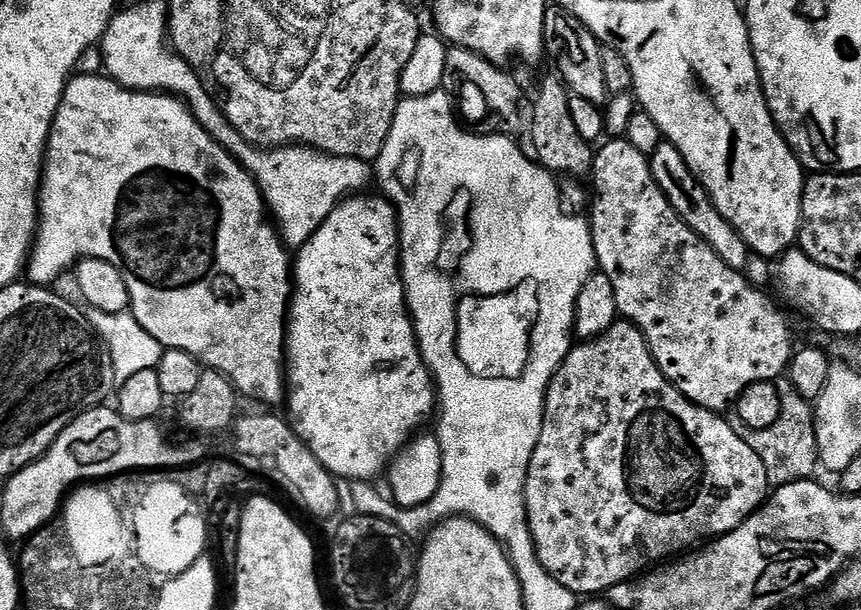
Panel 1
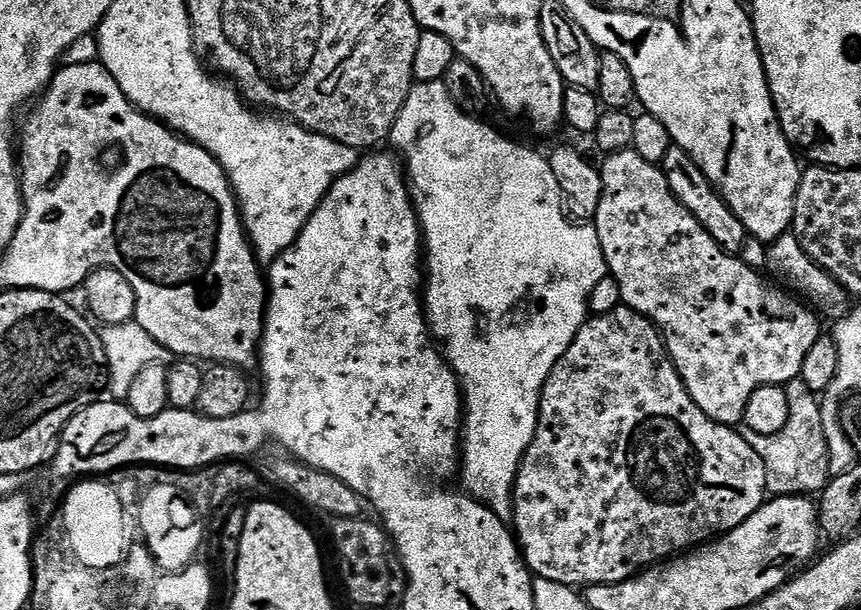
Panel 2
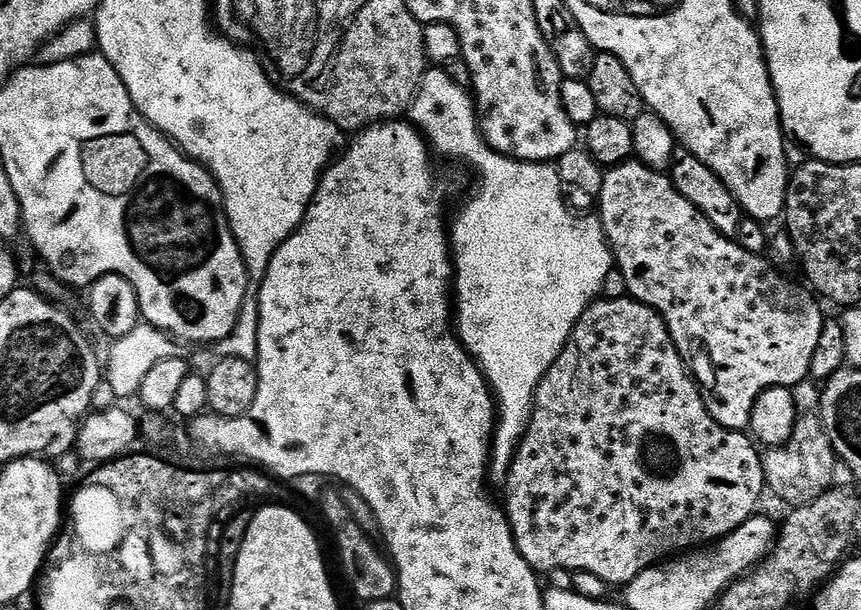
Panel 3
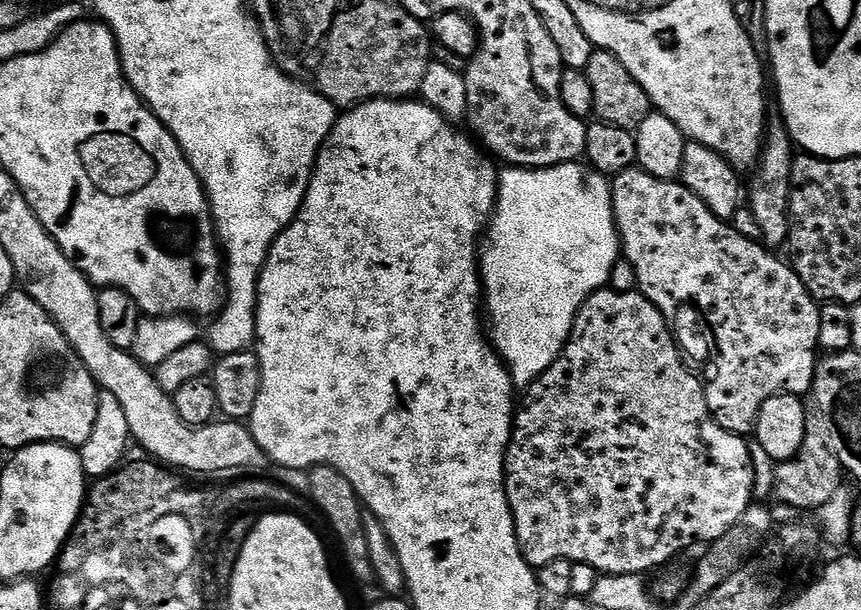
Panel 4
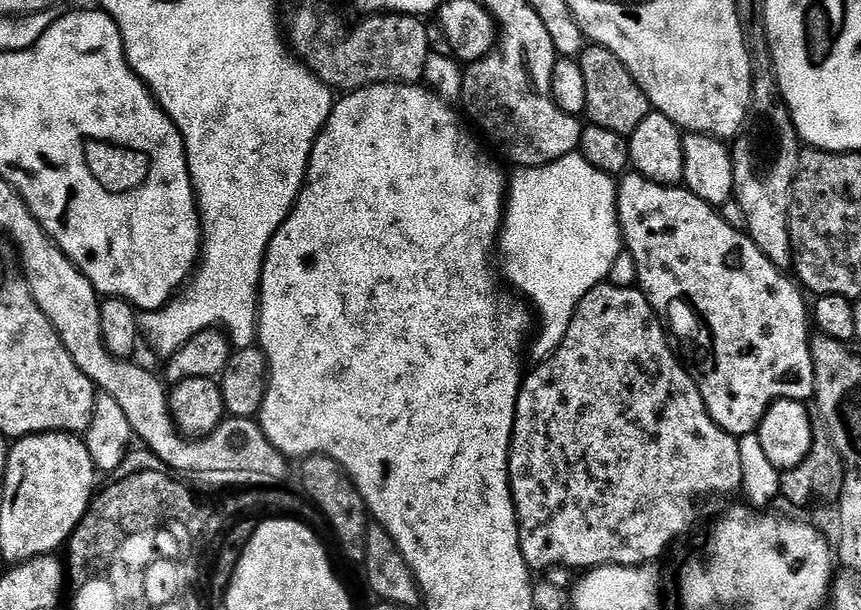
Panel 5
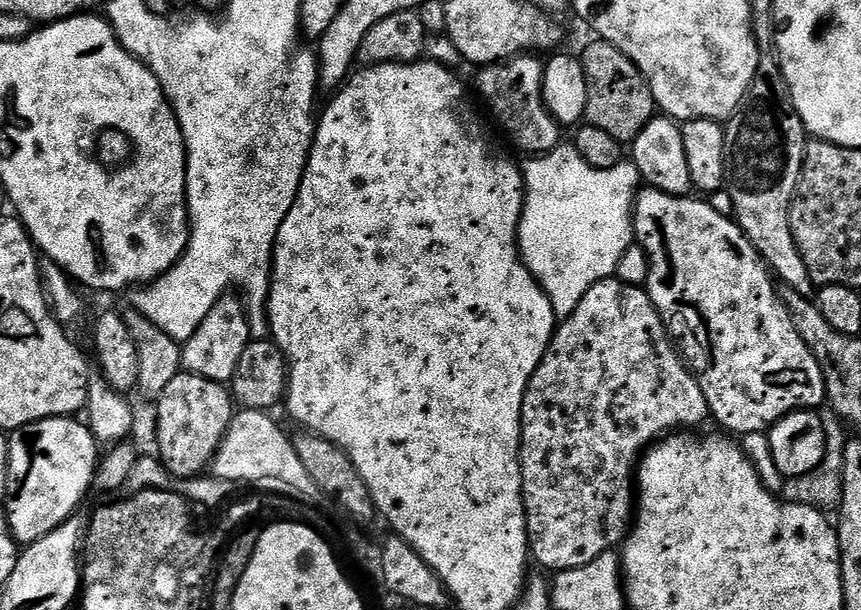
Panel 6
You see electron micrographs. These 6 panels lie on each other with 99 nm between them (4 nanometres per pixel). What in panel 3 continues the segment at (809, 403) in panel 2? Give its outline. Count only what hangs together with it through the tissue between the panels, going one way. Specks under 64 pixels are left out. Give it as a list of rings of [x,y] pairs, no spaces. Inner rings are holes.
[[[811,379],[803,380],[792,388],[796,407],[794,432],[778,448],[767,449],[763,453],[764,483],[769,493],[773,492],[788,506],[799,506],[814,502],[822,493],[833,487],[838,469],[838,457],[832,448],[830,438],[822,426],[820,417],[820,388]]]

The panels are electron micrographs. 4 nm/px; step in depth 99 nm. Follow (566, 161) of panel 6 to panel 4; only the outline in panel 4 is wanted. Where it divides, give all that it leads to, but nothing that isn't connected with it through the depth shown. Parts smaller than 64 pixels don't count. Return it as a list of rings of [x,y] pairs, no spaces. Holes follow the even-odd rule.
[[[573,162],[559,164],[553,168],[508,166],[499,173],[496,189],[496,210],[493,212],[491,220],[488,221],[488,227],[478,248],[478,267],[482,285],[482,304],[486,309],[486,316],[488,312],[489,318],[492,319],[492,332],[496,335],[494,338],[491,337],[490,344],[494,351],[499,354],[504,365],[508,367],[508,374],[517,389],[526,390],[529,388],[560,357],[560,351],[564,349],[564,344],[572,332],[572,324],[576,320],[578,310],[591,296],[601,291],[608,284],[610,274],[621,256],[620,233],[616,230],[616,215],[612,209],[612,189],[609,181],[599,172],[589,170],[583,163]]]

